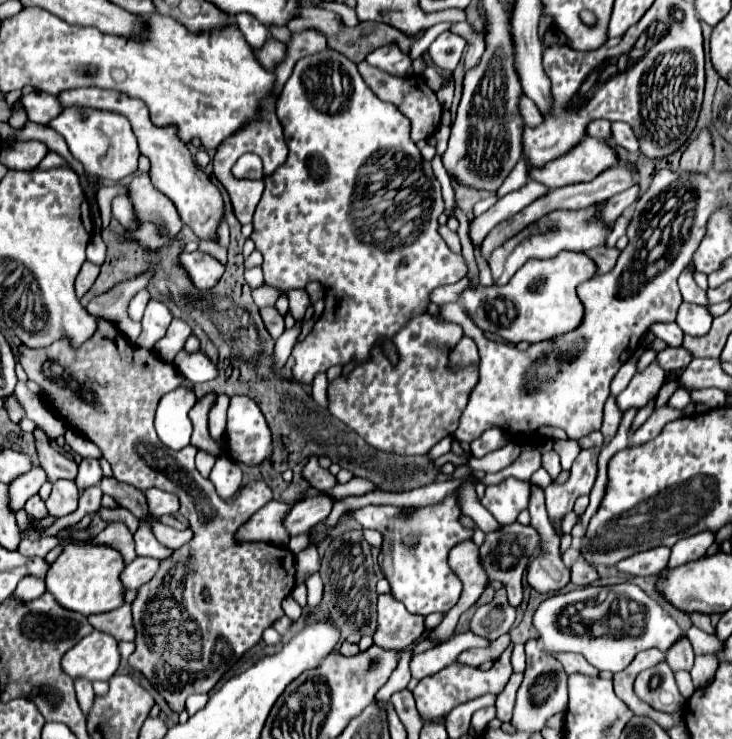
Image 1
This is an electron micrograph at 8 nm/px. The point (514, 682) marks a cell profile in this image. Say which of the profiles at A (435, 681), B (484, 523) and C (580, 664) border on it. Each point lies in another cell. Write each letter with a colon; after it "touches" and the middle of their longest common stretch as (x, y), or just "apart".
A: touches (505, 683)
B: apart
C: apart

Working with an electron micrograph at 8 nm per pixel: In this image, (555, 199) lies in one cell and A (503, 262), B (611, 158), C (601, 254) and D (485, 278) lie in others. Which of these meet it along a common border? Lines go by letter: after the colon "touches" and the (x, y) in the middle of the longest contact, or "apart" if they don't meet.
A: touches (537, 221)
B: touches (584, 181)
C: apart
D: touches (482, 254)

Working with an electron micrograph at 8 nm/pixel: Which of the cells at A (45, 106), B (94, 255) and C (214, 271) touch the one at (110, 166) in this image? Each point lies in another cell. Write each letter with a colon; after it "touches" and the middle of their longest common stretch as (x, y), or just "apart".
A: touches (56, 116)
B: apart
C: apart

